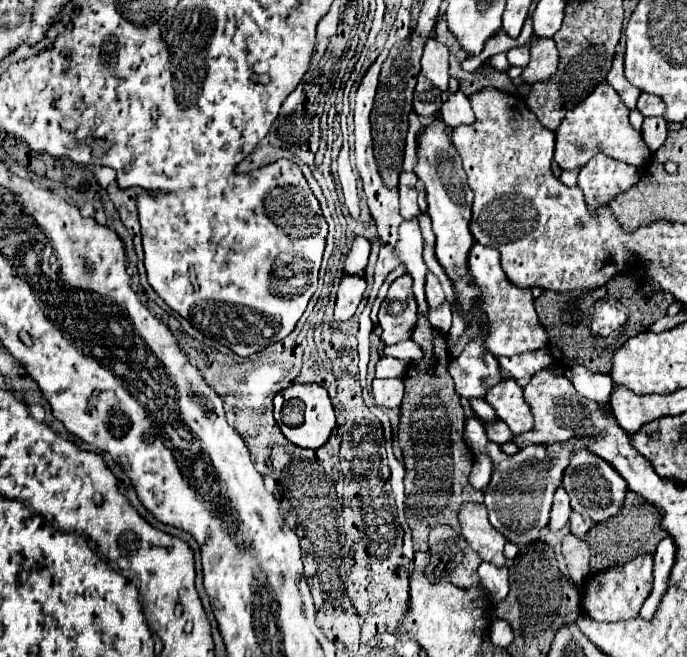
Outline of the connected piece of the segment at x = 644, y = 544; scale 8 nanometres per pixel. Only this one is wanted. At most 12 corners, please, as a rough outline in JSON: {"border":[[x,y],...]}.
{"border":[[629,491],[585,535],[591,571],[653,553],[661,511]]}

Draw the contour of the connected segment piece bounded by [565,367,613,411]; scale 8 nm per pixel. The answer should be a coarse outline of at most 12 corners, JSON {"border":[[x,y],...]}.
{"border":[[585,367],[565,371],[577,393],[609,409],[613,381]]}

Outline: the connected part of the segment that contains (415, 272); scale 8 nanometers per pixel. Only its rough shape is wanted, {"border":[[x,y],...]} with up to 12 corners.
{"border":[[417,221],[399,225],[397,257],[413,277],[419,313],[429,317],[423,261],[425,241]]}

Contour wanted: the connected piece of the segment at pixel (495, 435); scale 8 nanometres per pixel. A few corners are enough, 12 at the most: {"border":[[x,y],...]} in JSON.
{"border":[[501,421],[483,423],[487,437],[499,445],[513,441],[511,429]]}

